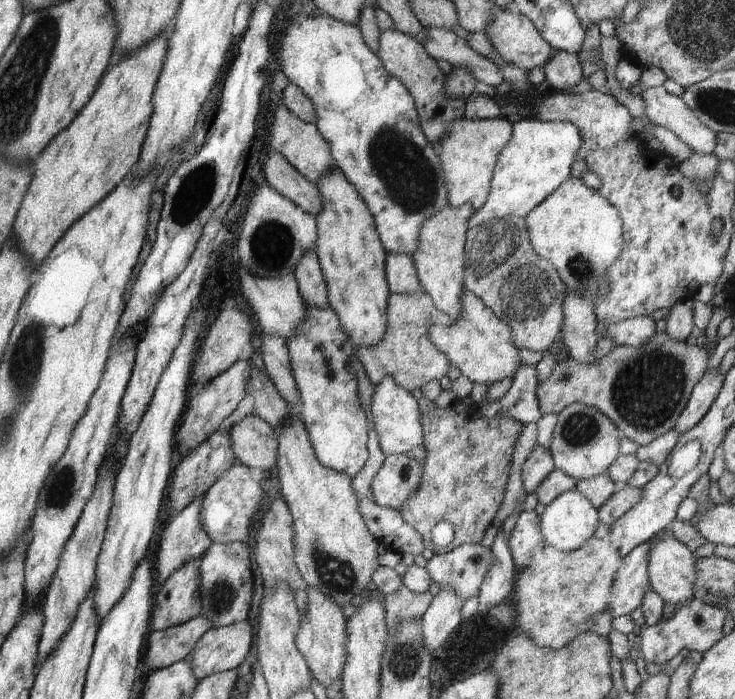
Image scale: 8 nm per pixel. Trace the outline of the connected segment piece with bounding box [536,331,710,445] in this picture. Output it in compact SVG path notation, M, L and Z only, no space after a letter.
M656 331L653 334L653 337L645 340L645 343L639 344L637 347L616 345L614 347L614 350L612 350L612 352L609 352L608 355L603 356L601 359L598 359L590 364L576 362L576 360L570 357L569 359L566 359L562 362L556 362L556 364L553 366L551 376L549 376L549 378L547 378L543 383L539 383L537 386L536 394L539 409L542 415L550 413L558 414L561 410L564 410L564 408L566 408L566 405L584 403L586 406L594 407L596 410L599 410L604 416L607 416L614 423L614 426L616 426L622 436L630 438L630 440L632 440L632 442L636 442L636 444L647 445L652 443L653 440L656 440L656 438L658 438L660 435L663 435L669 430L675 428L679 414L682 414L682 411L685 409L694 386L696 386L696 383L699 382L699 380L705 375L705 372L709 368L709 355L710 353L707 353L705 347L698 347L698 345L696 345L696 342L680 342L674 340L666 331Z

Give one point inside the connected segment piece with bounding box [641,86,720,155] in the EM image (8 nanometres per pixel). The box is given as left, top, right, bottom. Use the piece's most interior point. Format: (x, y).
(668, 111)

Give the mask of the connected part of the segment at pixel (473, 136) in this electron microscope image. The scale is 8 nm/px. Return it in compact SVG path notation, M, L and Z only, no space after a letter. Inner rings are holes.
M461 119L453 120L445 135L433 145L440 159L447 190L447 201L453 207L470 203L474 210L485 202L490 190L496 159L511 139L512 123L507 119Z

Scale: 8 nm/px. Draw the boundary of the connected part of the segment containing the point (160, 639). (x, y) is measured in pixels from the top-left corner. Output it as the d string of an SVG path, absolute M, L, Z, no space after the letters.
M198 616L183 625L152 631L148 636L146 656L142 659L144 668L158 670L188 659L195 644L210 628L211 622Z

